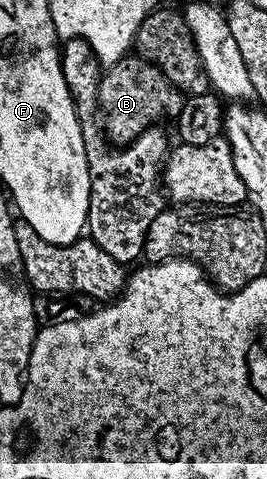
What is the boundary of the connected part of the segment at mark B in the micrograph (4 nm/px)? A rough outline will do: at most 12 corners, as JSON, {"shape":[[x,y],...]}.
{"shape":[[153,61],[98,79],[100,125],[125,147],[176,119],[186,97]]}

